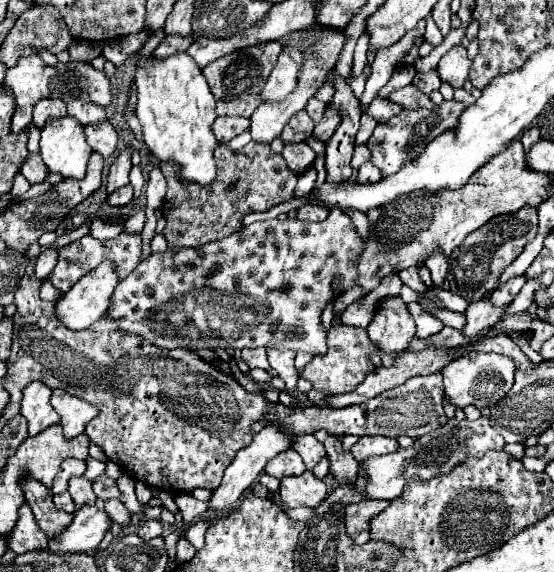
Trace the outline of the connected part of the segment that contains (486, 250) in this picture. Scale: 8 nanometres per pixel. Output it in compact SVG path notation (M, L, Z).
M523 208L521 212L509 216L497 216L497 220L489 220L485 228L471 232L463 240L461 248L457 248L457 252L453 252L453 256L449 258L449 270L477 272L477 280L449 280L449 290L463 296L467 302L481 300L485 294L497 288L503 270L523 252L525 244L531 242L535 234L537 234L537 210L533 208Z

